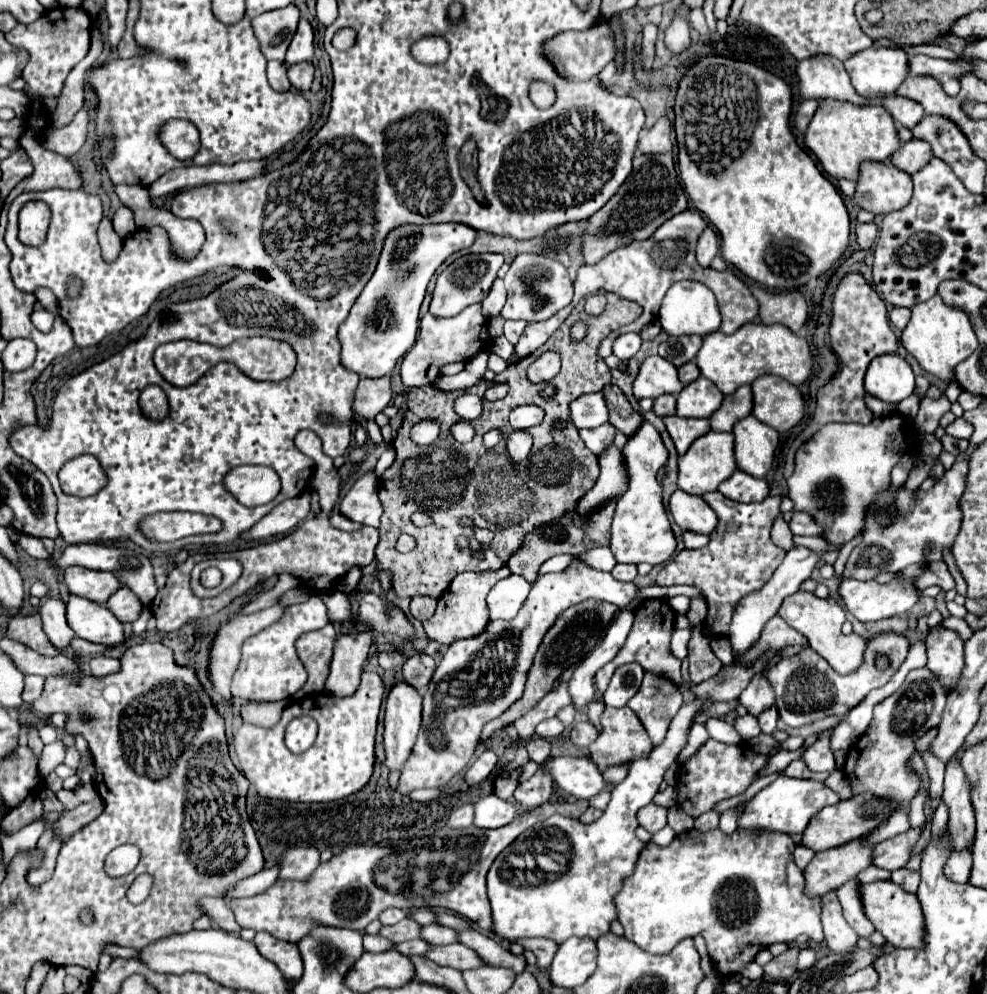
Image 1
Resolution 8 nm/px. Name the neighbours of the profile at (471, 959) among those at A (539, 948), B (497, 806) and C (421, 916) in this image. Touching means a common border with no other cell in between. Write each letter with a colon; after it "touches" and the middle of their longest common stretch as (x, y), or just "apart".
A: apart
B: apart
C: apart

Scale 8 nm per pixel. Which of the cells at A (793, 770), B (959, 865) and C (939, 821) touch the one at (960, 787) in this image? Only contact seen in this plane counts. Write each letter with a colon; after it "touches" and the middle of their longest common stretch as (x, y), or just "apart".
A: apart
B: touches (960, 847)
C: touches (948, 812)

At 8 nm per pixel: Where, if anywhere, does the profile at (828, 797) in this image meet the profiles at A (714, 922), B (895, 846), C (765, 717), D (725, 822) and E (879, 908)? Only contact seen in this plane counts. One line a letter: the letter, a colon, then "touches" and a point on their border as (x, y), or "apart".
A: touches (764, 829)
B: apart
C: apart
D: touches (740, 816)
E: apart

